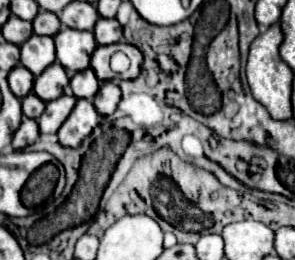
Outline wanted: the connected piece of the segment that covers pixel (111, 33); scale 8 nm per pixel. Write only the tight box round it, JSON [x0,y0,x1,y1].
[94,18,122,44]

